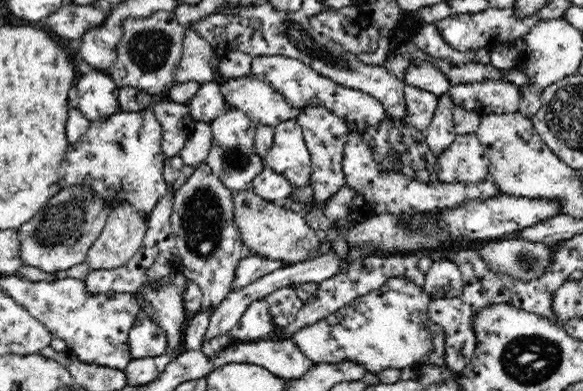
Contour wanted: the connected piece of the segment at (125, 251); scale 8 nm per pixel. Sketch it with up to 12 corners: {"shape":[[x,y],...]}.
{"shape":[[124,201],[87,252],[92,270],[126,266],[142,248],[146,221]]}

